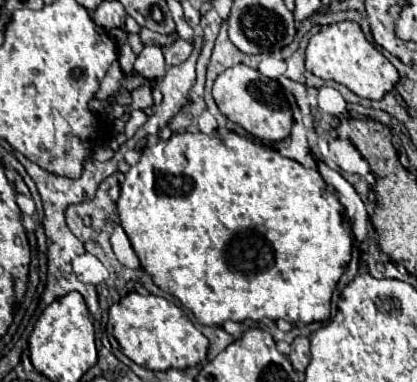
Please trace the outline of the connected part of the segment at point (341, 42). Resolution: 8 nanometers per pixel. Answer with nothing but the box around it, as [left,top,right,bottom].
[305,21,399,99]

